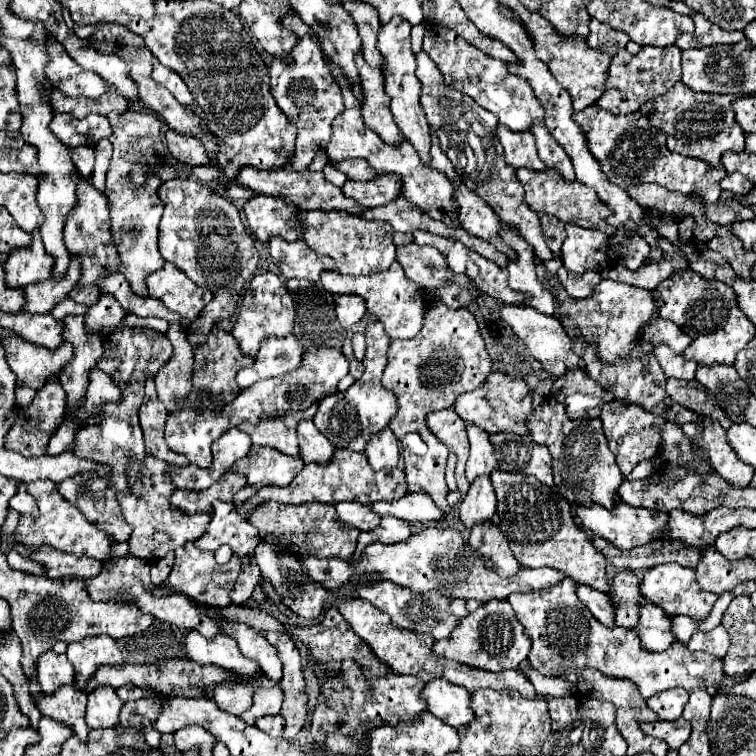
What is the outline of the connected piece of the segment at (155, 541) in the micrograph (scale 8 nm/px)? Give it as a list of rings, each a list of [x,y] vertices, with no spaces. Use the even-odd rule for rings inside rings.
[[[147,455],[141,461],[129,461],[125,475],[129,491],[117,493],[117,501],[127,523],[133,527],[133,535],[129,539],[129,553],[133,557],[155,563],[169,551],[175,551],[177,547],[185,545],[187,541],[195,541],[205,533],[211,519],[207,513],[185,515],[185,511],[177,511],[171,507],[169,495],[173,495],[175,487],[169,479],[169,465],[165,461],[153,455]]]

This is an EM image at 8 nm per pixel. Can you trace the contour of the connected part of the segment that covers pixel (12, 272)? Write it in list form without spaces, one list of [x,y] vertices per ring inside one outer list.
[[[37,231],[33,233],[33,243],[29,247],[17,247],[9,253],[5,271],[9,287],[27,287],[29,283],[49,279],[53,257],[41,247],[41,235],[37,235]]]

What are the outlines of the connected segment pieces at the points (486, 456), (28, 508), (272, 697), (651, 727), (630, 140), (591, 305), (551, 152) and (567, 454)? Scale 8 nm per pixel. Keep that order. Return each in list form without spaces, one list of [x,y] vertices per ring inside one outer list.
[[[467,425],[467,435],[471,443],[471,455],[467,461],[467,479],[473,481],[477,475],[491,475],[499,463],[493,455],[493,443],[489,443],[489,433],[477,425]]]
[[[21,483],[21,485],[19,485],[19,489],[17,489],[15,497],[11,497],[11,501],[9,501],[9,507],[11,507],[11,509],[15,509],[15,511],[19,511],[21,515],[25,515],[25,513],[37,515],[37,503],[35,503],[35,499],[27,493],[25,483]]]
[[[261,685],[255,691],[255,703],[251,709],[247,709],[241,719],[249,725],[255,723],[255,719],[265,717],[265,715],[279,715],[281,713],[281,703],[283,703],[283,691],[281,685]]]
[[[685,719],[675,721],[657,721],[657,723],[641,723],[643,733],[667,741],[669,749],[679,749],[691,735],[691,725]]]
[[[589,105],[587,109],[577,111],[573,115],[573,121],[585,131],[589,151],[593,151],[593,157],[601,163],[611,183],[623,189],[641,183],[659,183],[669,191],[679,191],[683,195],[701,195],[707,203],[715,203],[721,197],[723,189],[719,187],[719,181],[725,179],[727,171],[715,169],[701,159],[671,153],[665,145],[665,133],[653,127],[645,119],[645,115],[641,115],[641,111],[621,117],[611,115],[597,105]]]
[[[537,259],[537,275],[539,281],[543,283],[543,287],[547,287],[559,303],[559,315],[561,315],[561,323],[565,327],[565,331],[569,333],[571,339],[585,339],[587,343],[597,343],[597,351],[601,355],[603,361],[607,363],[615,363],[619,357],[627,355],[639,337],[639,331],[645,327],[645,323],[653,317],[655,305],[653,305],[653,295],[651,291],[645,291],[641,287],[633,287],[627,283],[617,283],[613,279],[603,279],[591,297],[575,301],[571,297],[567,297],[561,291],[555,291],[553,285],[557,283],[557,277],[545,277],[545,267],[543,263]]]
[[[533,123],[533,127],[529,131],[535,135],[541,161],[549,169],[557,169],[567,181],[575,181],[573,163],[571,163],[569,155],[565,155],[565,151],[561,151],[561,147],[557,147],[557,141],[549,135],[549,131],[545,131],[545,123]]]
[[[547,397],[539,407],[533,409],[533,413],[527,419],[527,427],[531,431],[531,437],[547,445],[553,455],[553,475],[555,475],[555,487],[559,493],[573,505],[603,505],[613,507],[617,497],[615,491],[623,483],[623,475],[615,463],[615,455],[607,447],[607,439],[601,429],[601,419],[569,419],[565,415],[565,407],[553,399]]]

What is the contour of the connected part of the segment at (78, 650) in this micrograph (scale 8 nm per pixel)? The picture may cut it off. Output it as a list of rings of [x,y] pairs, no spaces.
[[[95,635],[91,639],[81,639],[69,643],[67,659],[75,667],[77,687],[85,689],[87,681],[95,675],[99,665],[121,665],[123,657],[115,641],[109,635]]]

